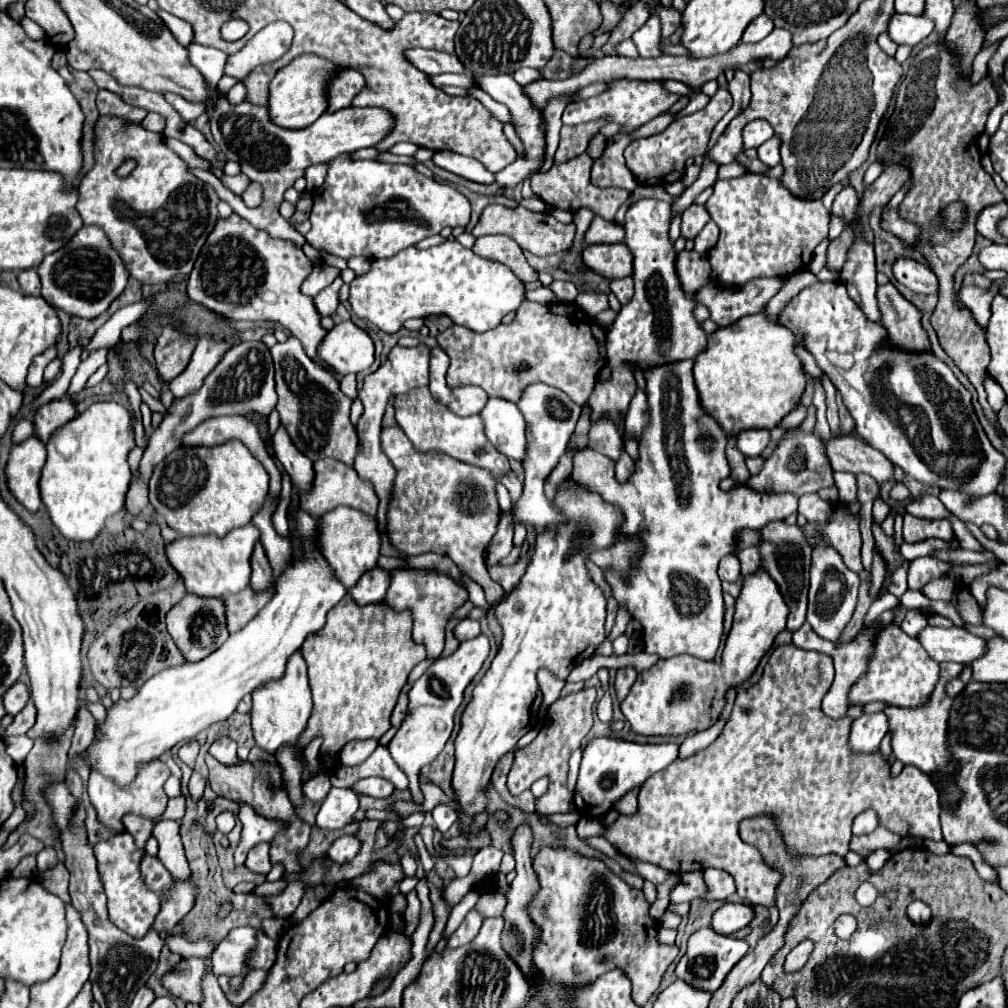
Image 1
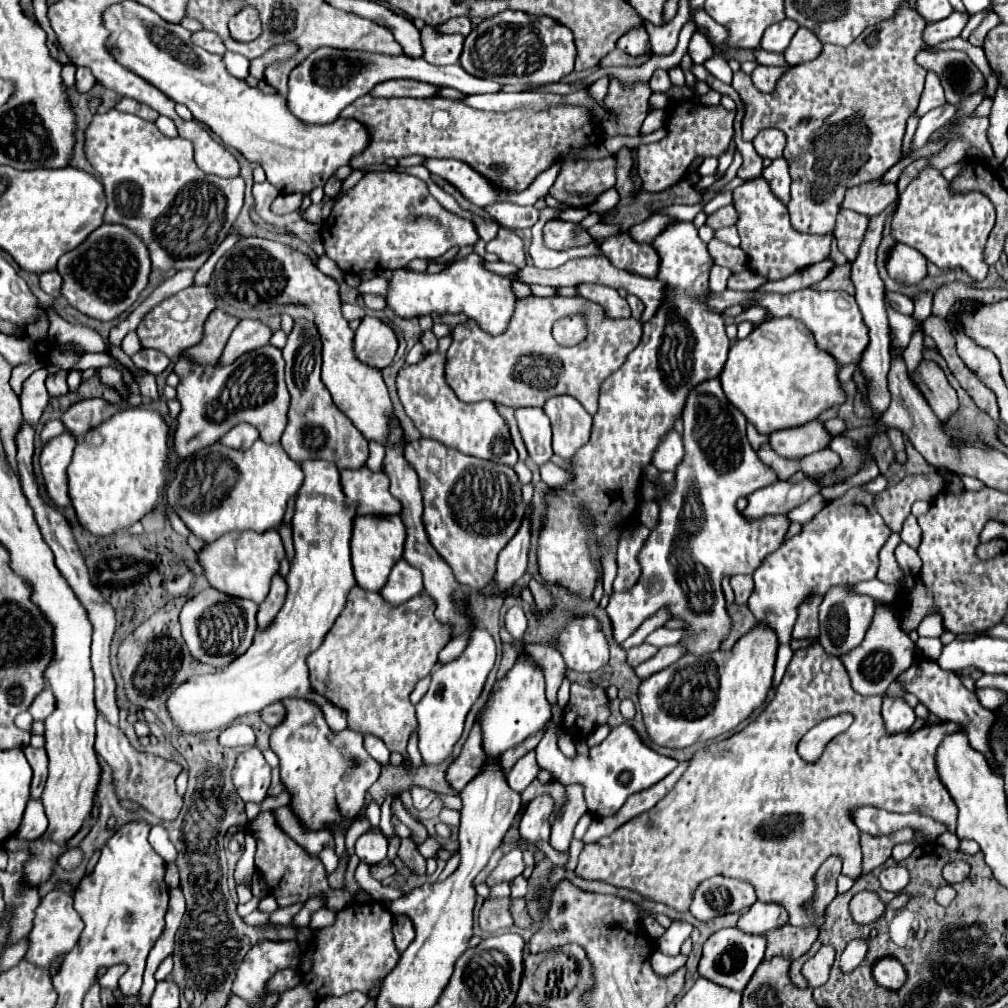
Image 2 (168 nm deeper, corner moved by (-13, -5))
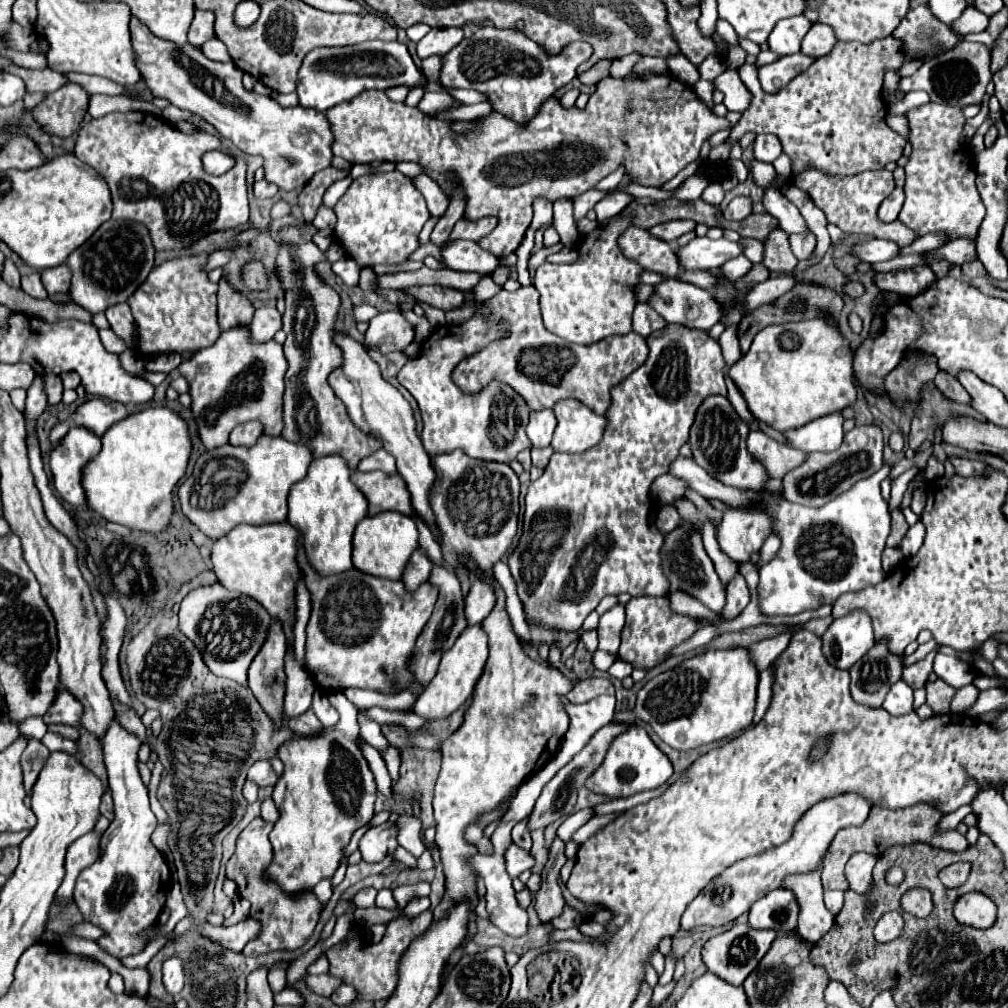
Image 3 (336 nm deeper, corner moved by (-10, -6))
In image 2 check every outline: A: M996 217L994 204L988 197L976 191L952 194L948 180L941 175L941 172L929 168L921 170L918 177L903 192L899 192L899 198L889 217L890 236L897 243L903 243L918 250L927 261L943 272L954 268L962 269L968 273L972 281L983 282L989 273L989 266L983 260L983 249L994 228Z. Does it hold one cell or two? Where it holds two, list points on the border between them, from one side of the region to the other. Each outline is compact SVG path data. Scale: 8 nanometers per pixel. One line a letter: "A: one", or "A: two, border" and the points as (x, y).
A: one

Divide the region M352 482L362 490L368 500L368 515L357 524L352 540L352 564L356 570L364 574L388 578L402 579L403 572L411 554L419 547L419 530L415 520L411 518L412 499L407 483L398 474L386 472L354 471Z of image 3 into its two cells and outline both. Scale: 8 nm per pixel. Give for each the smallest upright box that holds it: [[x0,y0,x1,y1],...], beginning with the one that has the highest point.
[[351,471,411,516],[352,511,419,579]]

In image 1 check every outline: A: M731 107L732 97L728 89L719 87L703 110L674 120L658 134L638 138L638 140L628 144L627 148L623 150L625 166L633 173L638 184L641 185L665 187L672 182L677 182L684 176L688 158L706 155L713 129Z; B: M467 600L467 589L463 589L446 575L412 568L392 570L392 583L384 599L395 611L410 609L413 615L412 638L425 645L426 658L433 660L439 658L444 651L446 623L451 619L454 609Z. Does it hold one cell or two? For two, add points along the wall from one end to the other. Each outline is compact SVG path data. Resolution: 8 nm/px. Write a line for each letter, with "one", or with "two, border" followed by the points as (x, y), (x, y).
A: one
B: one

